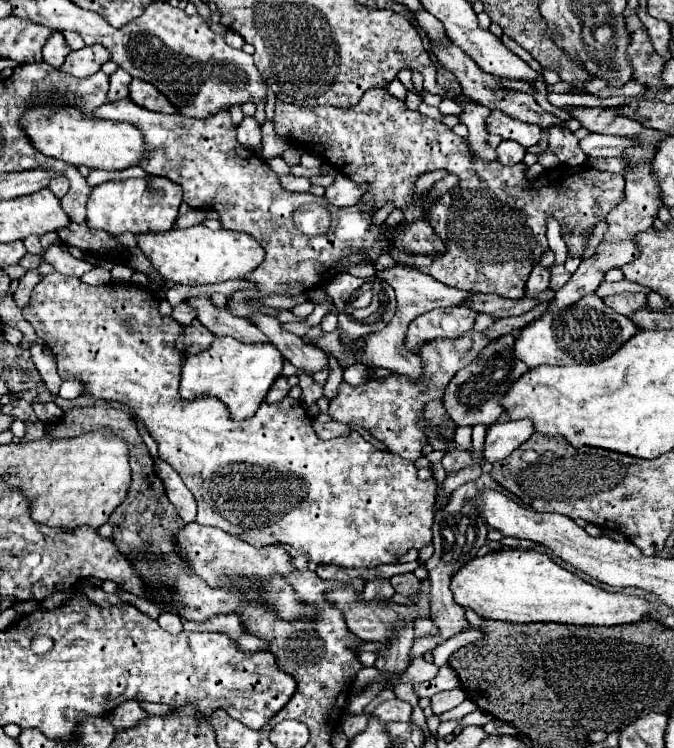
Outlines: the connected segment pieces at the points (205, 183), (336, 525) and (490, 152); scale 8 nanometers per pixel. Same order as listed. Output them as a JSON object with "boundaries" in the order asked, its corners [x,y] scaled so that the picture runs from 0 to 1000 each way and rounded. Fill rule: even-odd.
{"boundaries":[[[[181,132],[178,138],[154,138],[151,143],[139,146],[139,154],[205,170],[214,180],[217,199],[217,210],[211,213],[208,223],[220,234],[237,234],[264,245],[273,253],[273,271],[279,271],[285,279],[323,282],[332,306],[368,311],[392,330],[392,349],[383,354],[383,360],[362,370],[377,384],[335,397],[335,410],[350,424],[362,424],[368,429],[374,429],[377,418],[409,424],[412,413],[389,408],[389,397],[436,397],[454,392],[457,386],[478,384],[519,354],[546,349],[549,328],[555,328],[564,317],[564,303],[549,301],[552,279],[543,271],[528,271],[522,277],[493,277],[481,269],[481,263],[460,258],[430,258],[418,253],[415,237],[398,223],[398,218],[350,189],[350,172],[344,170],[341,148],[326,148],[318,159],[309,162],[273,159],[270,154],[214,148],[214,143],[202,143],[202,138],[193,132]],[[460,269],[481,274],[493,287],[490,306],[469,317],[445,311],[433,293],[433,285]]],[[[89,365],[68,368],[47,389],[42,408],[33,413],[36,426],[50,437],[56,453],[65,456],[65,461],[77,469],[86,491],[86,501],[92,507],[110,504],[125,515],[125,525],[136,533],[154,533],[154,536],[175,536],[181,541],[190,541],[202,555],[199,560],[211,563],[217,576],[231,587],[237,600],[237,614],[255,622],[255,627],[270,638],[273,648],[285,656],[291,672],[294,672],[294,699],[306,705],[323,705],[353,721],[362,721],[365,726],[377,731],[395,731],[395,729],[430,729],[454,742],[463,753],[493,753],[504,758],[558,758],[567,753],[585,753],[593,742],[605,739],[608,734],[623,734],[641,723],[641,694],[644,694],[644,670],[647,670],[647,643],[632,640],[623,643],[617,638],[617,624],[611,616],[596,614],[585,606],[561,603],[552,592],[546,592],[534,579],[519,579],[516,584],[501,584],[493,590],[475,590],[463,574],[463,560],[457,557],[454,547],[442,539],[442,533],[424,531],[412,539],[389,539],[383,549],[362,563],[344,563],[335,544],[323,533],[291,533],[285,539],[273,539],[264,528],[267,517],[267,496],[273,485],[273,472],[261,467],[261,451],[273,445],[273,437],[261,432],[252,421],[237,421],[234,416],[234,400],[214,386],[205,386],[199,381],[175,381],[175,378],[157,378],[157,381],[128,381],[116,370],[98,370]]],[[[677,132],[677,138],[685,143],[685,151],[680,154],[682,156],[682,164],[688,164],[697,175],[697,194],[706,205],[709,213],[718,213],[718,215],[736,215],[736,202],[733,199],[721,199],[718,189],[724,183],[721,178],[721,156],[730,151],[724,143],[718,140],[709,140],[703,135],[697,138],[685,138],[682,132]]]]}

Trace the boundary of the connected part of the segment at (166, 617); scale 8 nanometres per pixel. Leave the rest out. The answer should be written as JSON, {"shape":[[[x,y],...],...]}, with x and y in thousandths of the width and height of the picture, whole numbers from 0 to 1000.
{"shape":[[[240,820],[240,822],[234,825],[234,836],[237,836],[243,844],[258,846],[258,849],[270,844],[270,828],[267,828],[264,822],[258,822],[258,820]]]}

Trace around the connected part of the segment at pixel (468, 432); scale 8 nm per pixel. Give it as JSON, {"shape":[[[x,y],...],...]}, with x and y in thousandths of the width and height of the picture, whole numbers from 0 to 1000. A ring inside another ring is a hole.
{"shape":[[[680,571],[677,574],[677,595],[691,600],[697,608],[703,606],[703,598],[700,598],[700,571]]]}

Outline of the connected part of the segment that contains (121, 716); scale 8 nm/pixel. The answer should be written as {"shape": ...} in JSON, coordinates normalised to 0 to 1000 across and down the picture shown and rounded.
{"shape":[[[187,937],[175,948],[160,953],[160,961],[166,961],[166,969],[175,977],[175,975],[190,975],[202,967],[211,967],[211,961],[217,961],[217,953],[202,937]]]}

